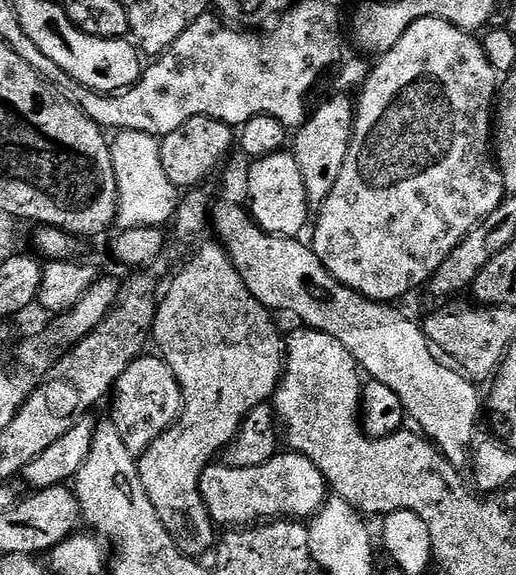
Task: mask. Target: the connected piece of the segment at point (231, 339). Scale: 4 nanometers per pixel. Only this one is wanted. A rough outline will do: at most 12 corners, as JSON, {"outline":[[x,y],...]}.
{"outline":[[207,243],[153,343],[183,390],[137,462],[176,545],[217,543],[203,470],[283,377],[285,339]]}

